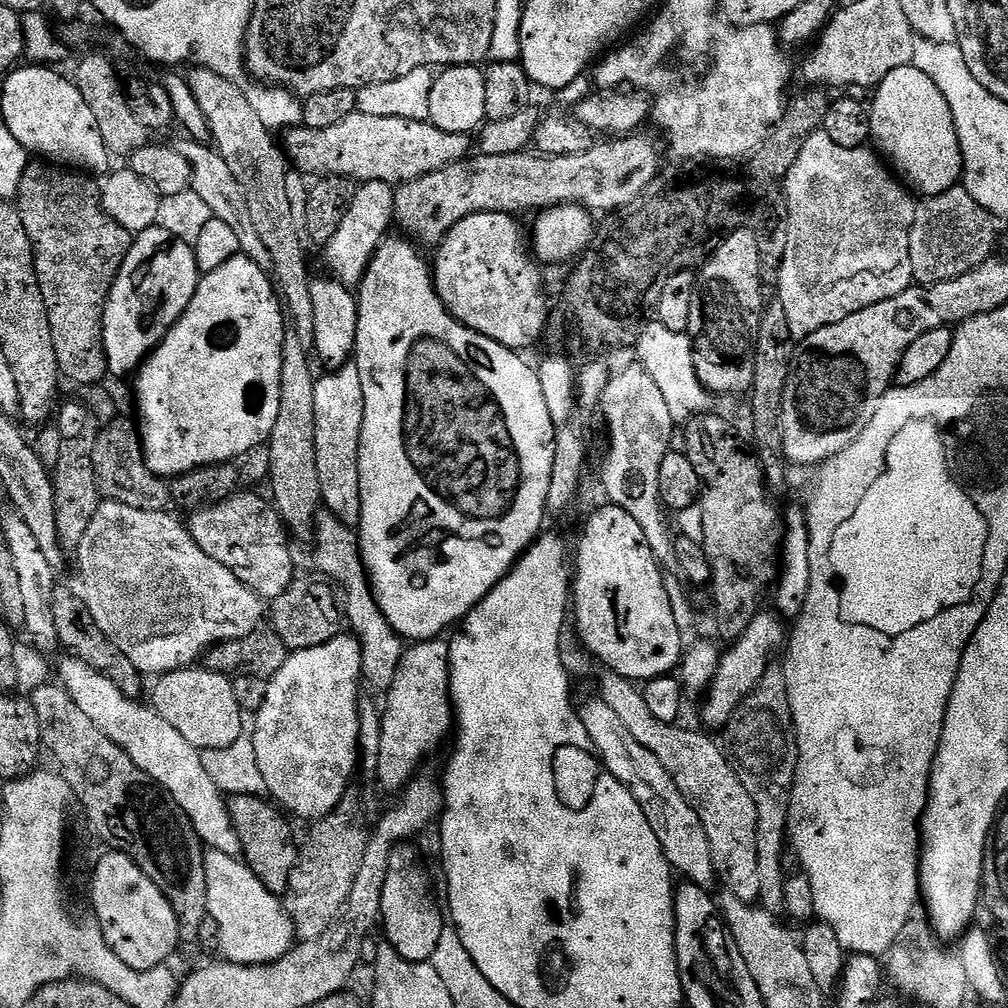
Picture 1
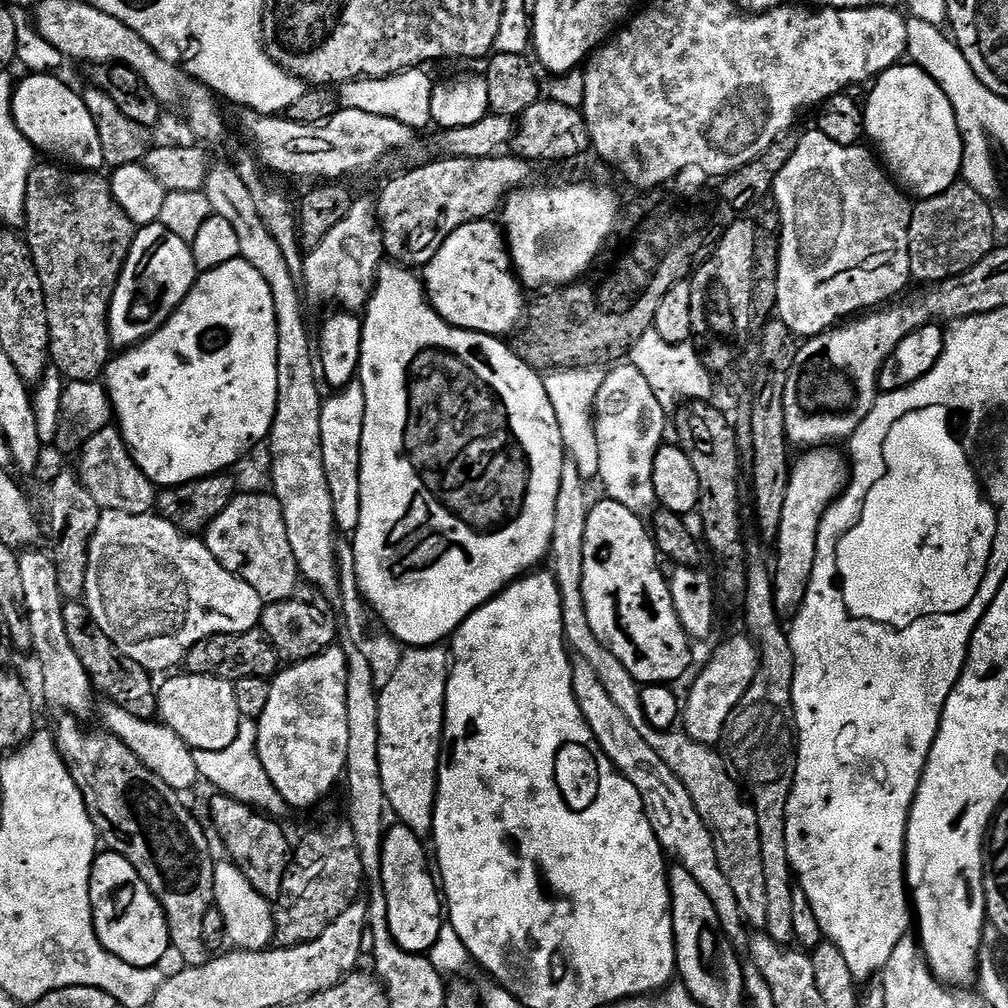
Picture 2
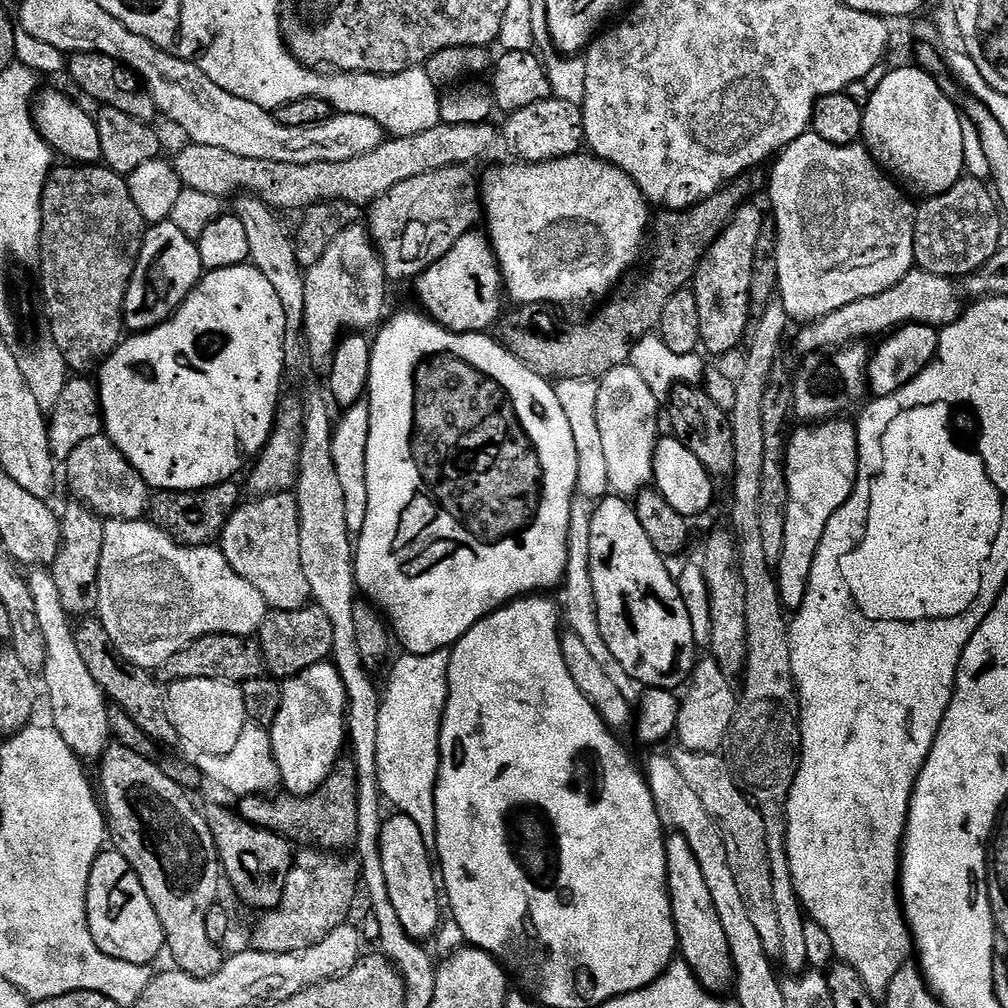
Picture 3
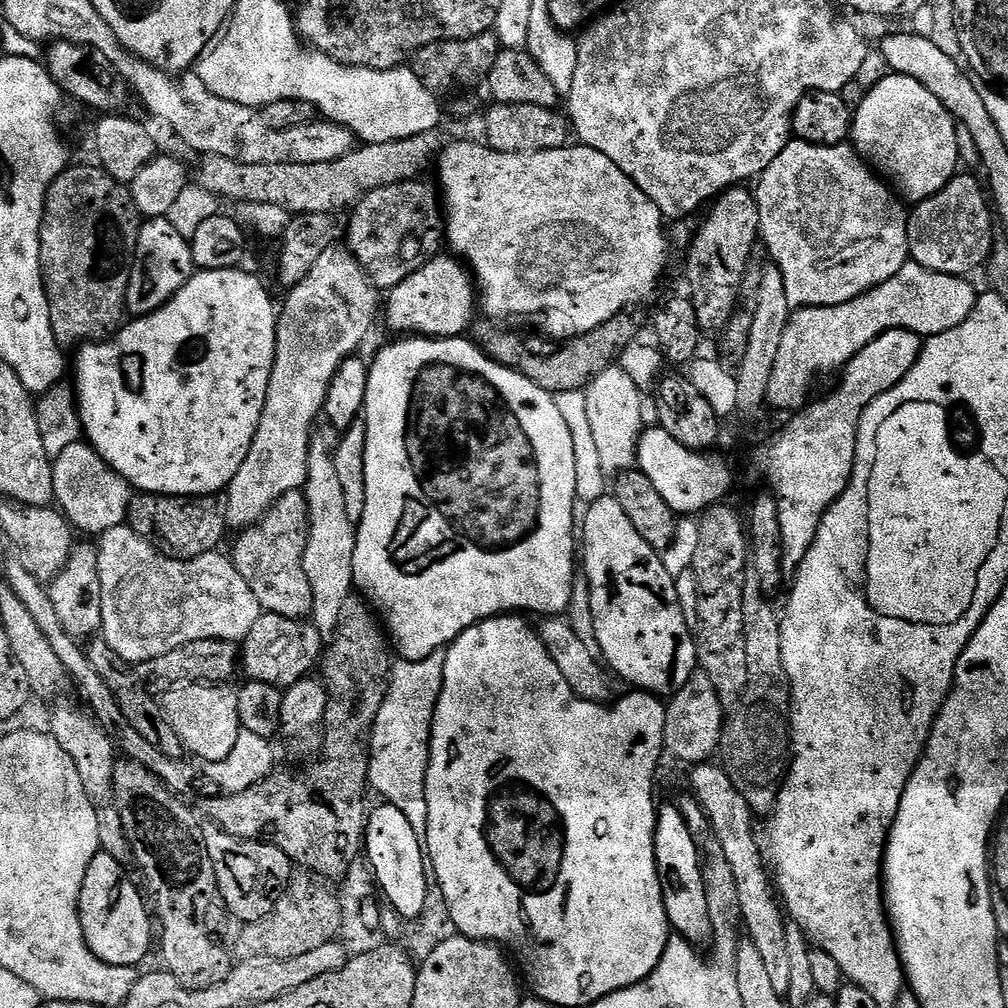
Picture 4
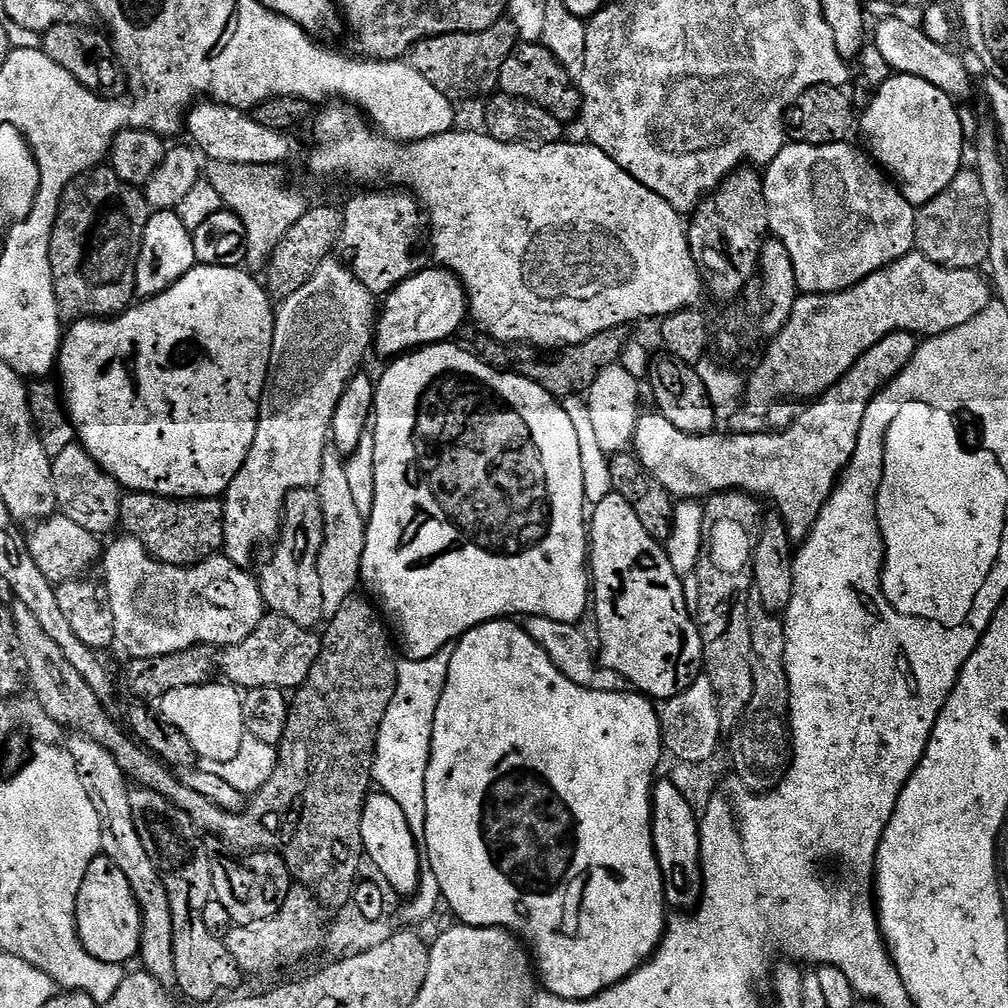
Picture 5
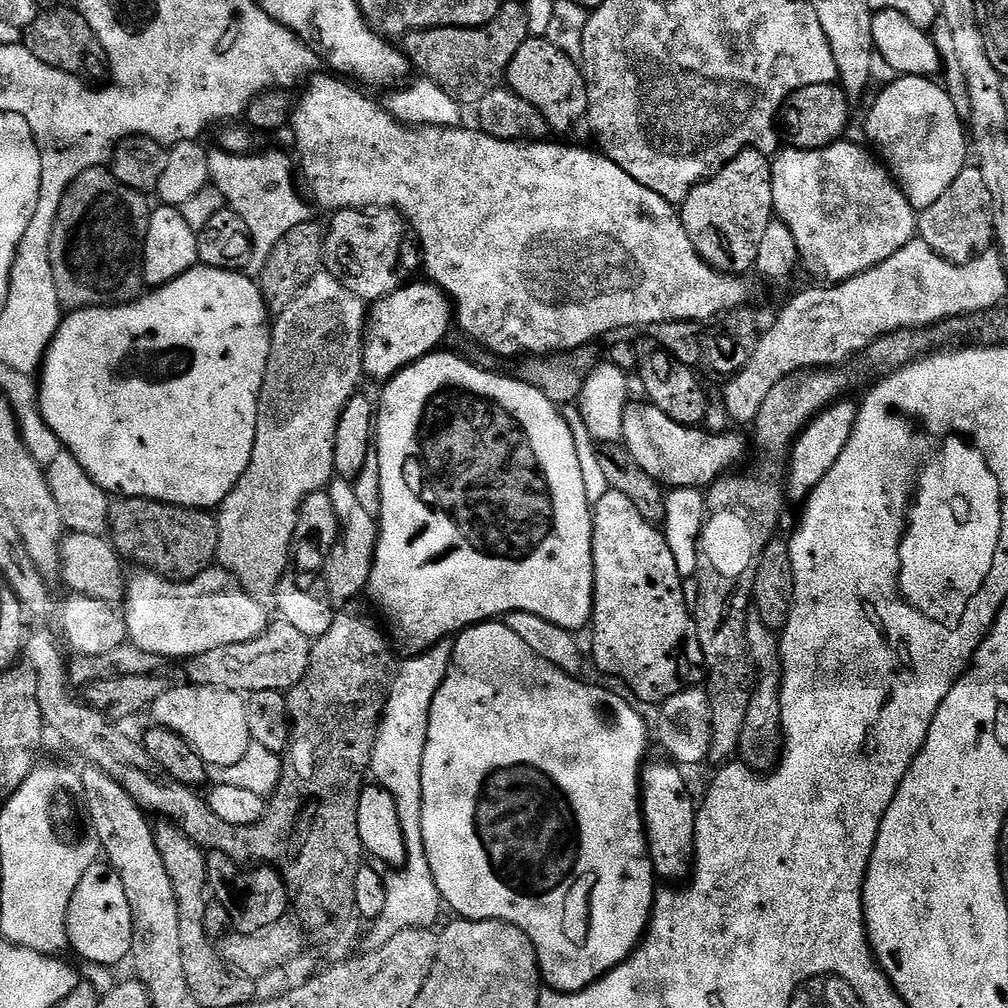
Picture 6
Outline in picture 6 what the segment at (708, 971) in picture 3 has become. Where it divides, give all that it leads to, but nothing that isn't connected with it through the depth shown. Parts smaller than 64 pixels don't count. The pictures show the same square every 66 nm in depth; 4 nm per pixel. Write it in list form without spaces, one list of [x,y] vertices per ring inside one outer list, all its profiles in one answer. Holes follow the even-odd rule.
[[[664,760],[645,763],[640,774],[644,830],[648,837],[648,854],[657,877],[661,881],[680,880],[689,875],[694,864],[698,804],[687,792],[681,769],[675,763]]]

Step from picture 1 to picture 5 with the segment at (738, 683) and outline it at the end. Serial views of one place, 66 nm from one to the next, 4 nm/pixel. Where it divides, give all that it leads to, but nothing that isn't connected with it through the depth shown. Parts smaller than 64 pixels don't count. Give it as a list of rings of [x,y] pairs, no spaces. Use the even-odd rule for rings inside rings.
[[[707,674],[697,675],[686,690],[682,690],[674,698],[663,701],[659,714],[664,748],[672,751],[677,761],[700,763],[714,756],[716,750],[721,747],[720,711],[714,686],[710,686]]]

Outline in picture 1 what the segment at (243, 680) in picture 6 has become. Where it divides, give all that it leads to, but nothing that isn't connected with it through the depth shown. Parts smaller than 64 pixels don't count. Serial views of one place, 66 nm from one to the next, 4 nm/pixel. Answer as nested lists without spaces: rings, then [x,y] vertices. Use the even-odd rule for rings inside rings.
[[[293,579],[292,585],[270,604],[270,626],[292,652],[322,646],[322,642],[330,642],[330,638],[341,635],[342,632],[342,604],[333,585],[323,579],[300,579]]]

